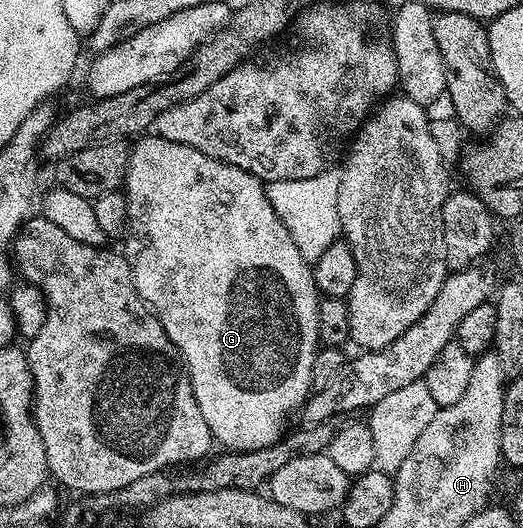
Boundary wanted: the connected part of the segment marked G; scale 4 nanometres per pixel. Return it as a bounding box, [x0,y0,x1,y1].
[125,136,320,452]

